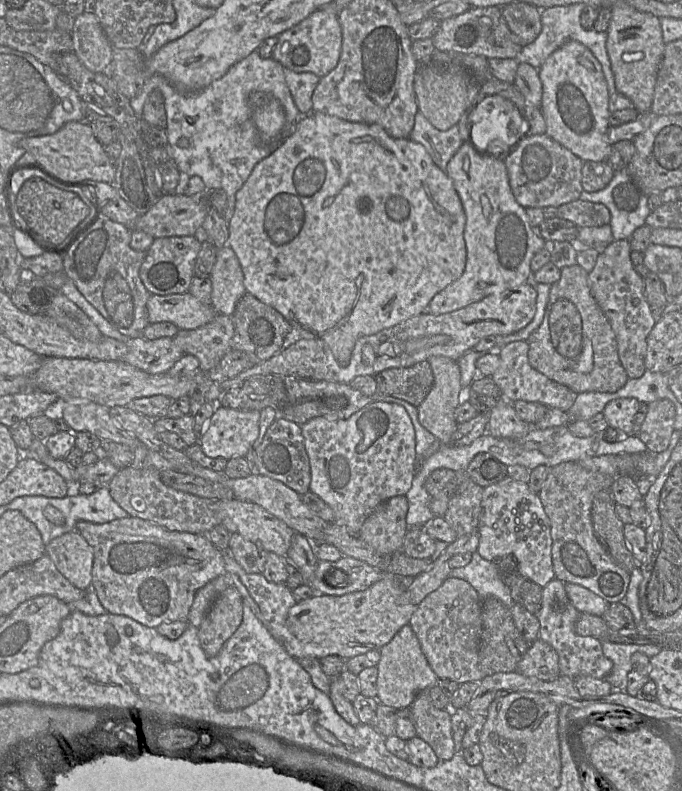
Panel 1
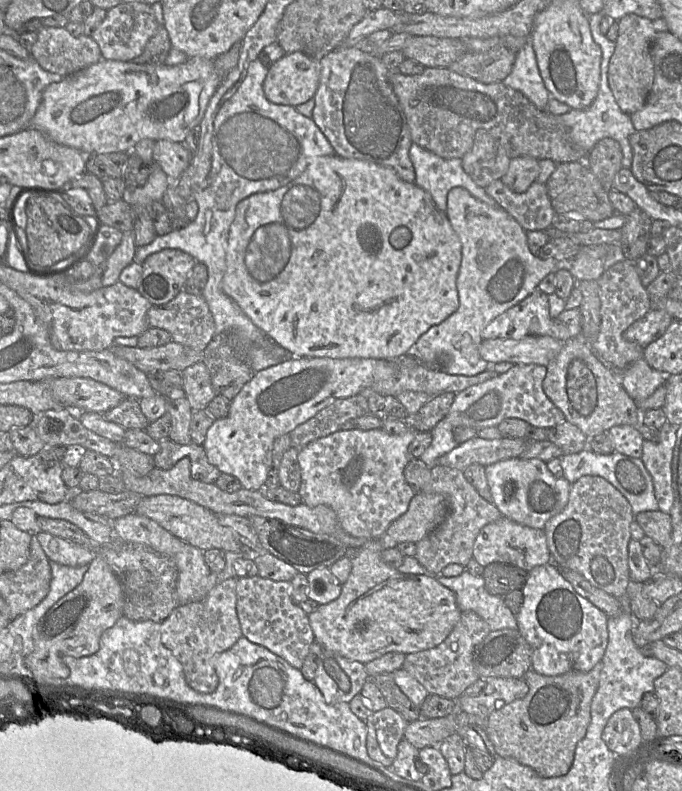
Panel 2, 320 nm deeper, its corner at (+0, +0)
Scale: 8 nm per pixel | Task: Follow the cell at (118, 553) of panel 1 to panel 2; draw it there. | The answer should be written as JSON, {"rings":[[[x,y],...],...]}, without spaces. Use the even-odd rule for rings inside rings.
{"rings":[[[38,516],[37,521],[41,532],[47,532],[53,536],[80,544],[93,551],[96,555],[101,555],[105,559],[111,570],[120,580],[124,590],[124,617],[132,621],[150,620],[161,623],[178,606],[176,596],[177,567],[175,561],[169,556],[159,553],[145,545],[122,542],[116,538],[114,538],[112,542],[105,545],[97,545],[78,526],[66,520],[51,519]]]}

